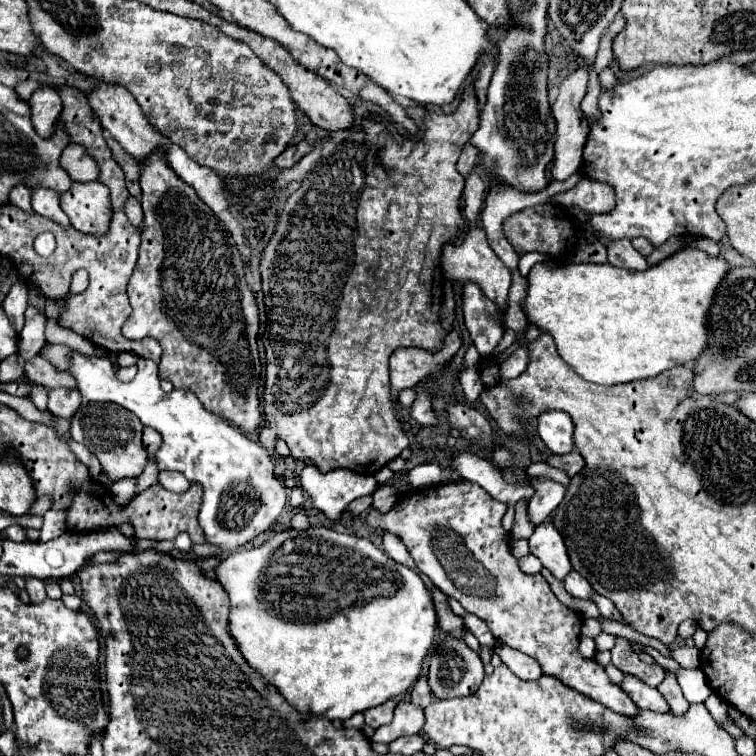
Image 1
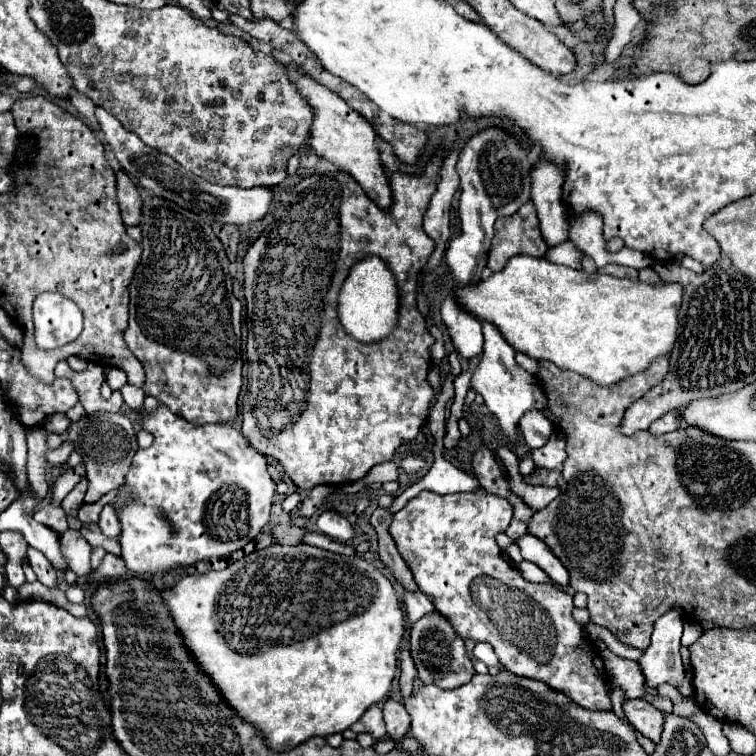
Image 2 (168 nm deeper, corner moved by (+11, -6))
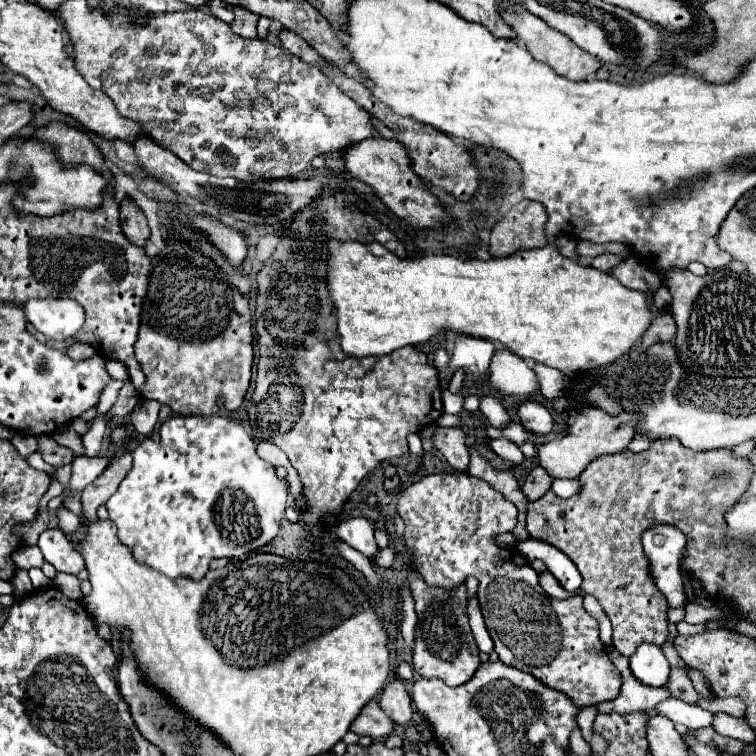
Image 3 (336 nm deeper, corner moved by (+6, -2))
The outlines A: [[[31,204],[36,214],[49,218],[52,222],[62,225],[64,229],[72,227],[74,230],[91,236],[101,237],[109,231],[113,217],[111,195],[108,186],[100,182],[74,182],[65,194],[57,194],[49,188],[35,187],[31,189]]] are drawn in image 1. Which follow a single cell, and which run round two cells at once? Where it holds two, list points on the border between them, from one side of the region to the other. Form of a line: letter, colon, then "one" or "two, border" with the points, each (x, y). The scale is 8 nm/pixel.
A: two, border (60, 194), (59, 207), (69, 219), (71, 226)

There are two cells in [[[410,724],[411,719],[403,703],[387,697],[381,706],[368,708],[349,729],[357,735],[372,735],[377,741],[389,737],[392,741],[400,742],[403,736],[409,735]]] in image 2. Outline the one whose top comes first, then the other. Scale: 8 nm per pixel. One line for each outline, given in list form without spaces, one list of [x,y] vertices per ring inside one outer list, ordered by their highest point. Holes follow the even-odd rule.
[[[387,697],[381,709],[389,739],[400,742],[403,736],[409,735],[411,719],[402,702]]]
[[[373,705],[368,708],[364,715],[351,724],[350,730],[359,734],[372,735],[377,741],[382,741],[387,737],[387,730],[383,720],[383,712],[380,705]]]

